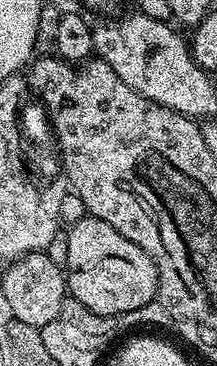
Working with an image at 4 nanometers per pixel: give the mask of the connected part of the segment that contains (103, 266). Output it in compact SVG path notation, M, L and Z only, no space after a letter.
M86 216L69 226L68 264L65 269L67 288L74 301L85 304L89 312L114 316L133 312L156 301L159 293L159 273L149 255L137 248L133 240L125 240L113 224Z

